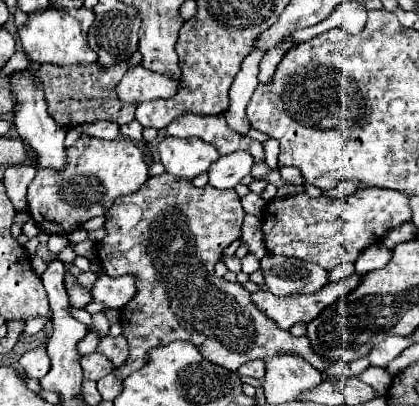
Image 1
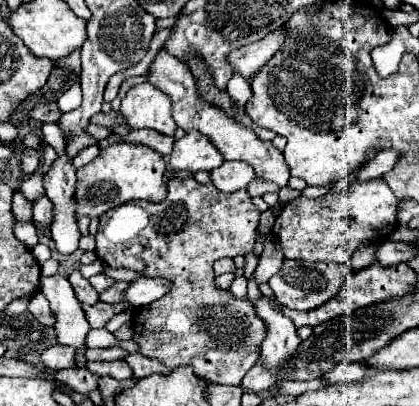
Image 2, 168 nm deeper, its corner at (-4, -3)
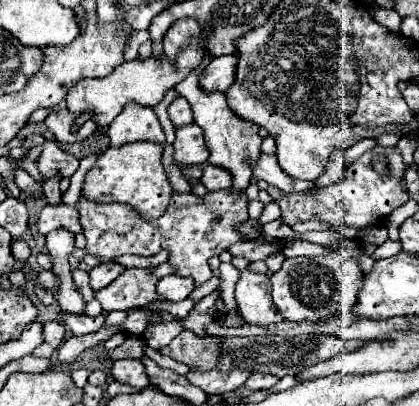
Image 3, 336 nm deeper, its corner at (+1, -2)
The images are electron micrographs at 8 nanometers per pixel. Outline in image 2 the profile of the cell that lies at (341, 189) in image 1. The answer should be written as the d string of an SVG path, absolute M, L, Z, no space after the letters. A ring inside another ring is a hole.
M383 150L377 152L359 172L357 172L357 182L367 182L373 178L381 178L385 172L389 172L397 162L397 152L395 150Z

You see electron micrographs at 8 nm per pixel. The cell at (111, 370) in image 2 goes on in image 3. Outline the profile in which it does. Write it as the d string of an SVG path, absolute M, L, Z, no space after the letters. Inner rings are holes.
M118 359L118 361L114 361L112 377L120 383L128 383L128 385L134 385L138 389L144 389L150 385L144 363L140 359Z

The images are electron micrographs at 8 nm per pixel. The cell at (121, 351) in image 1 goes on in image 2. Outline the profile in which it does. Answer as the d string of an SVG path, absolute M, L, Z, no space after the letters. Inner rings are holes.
M139 352L127 354L127 356L125 356L125 362L127 362L129 368L133 370L133 376L135 376L135 378L145 378L145 376L155 374L155 372L161 372L161 374L169 372L169 368L165 368L161 362L151 360L151 358L147 358L147 356L139 354Z

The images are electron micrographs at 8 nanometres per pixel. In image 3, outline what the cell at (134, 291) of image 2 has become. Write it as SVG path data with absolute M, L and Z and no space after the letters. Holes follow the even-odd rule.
M166 275L156 285L156 291L170 299L170 301L182 301L194 291L194 279L192 277L178 277L178 275Z

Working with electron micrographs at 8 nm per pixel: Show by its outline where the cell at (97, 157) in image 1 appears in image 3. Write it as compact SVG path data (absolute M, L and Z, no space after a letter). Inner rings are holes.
M130 143L128 147L110 147L106 149L96 165L88 171L84 181L84 195L98 203L104 201L120 201L130 205L144 221L158 219L174 193L168 183L166 169L162 165L162 145L156 143Z

